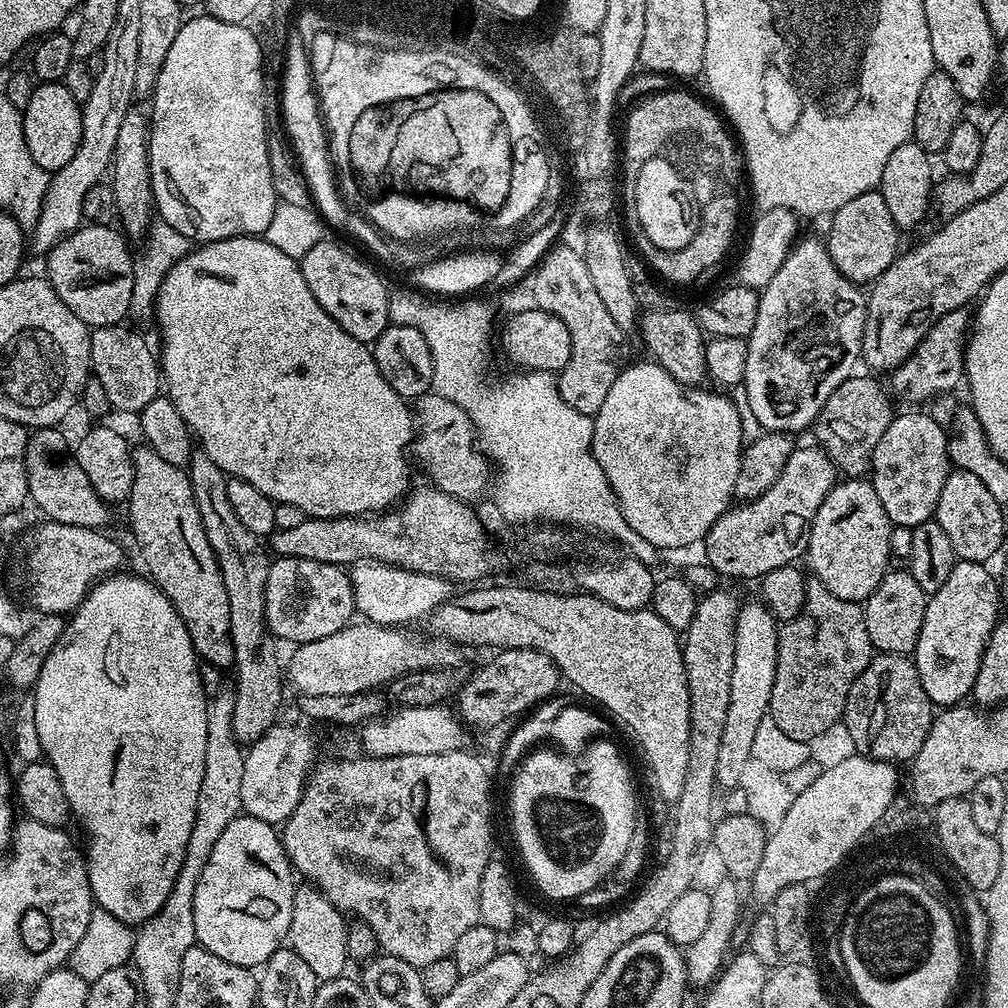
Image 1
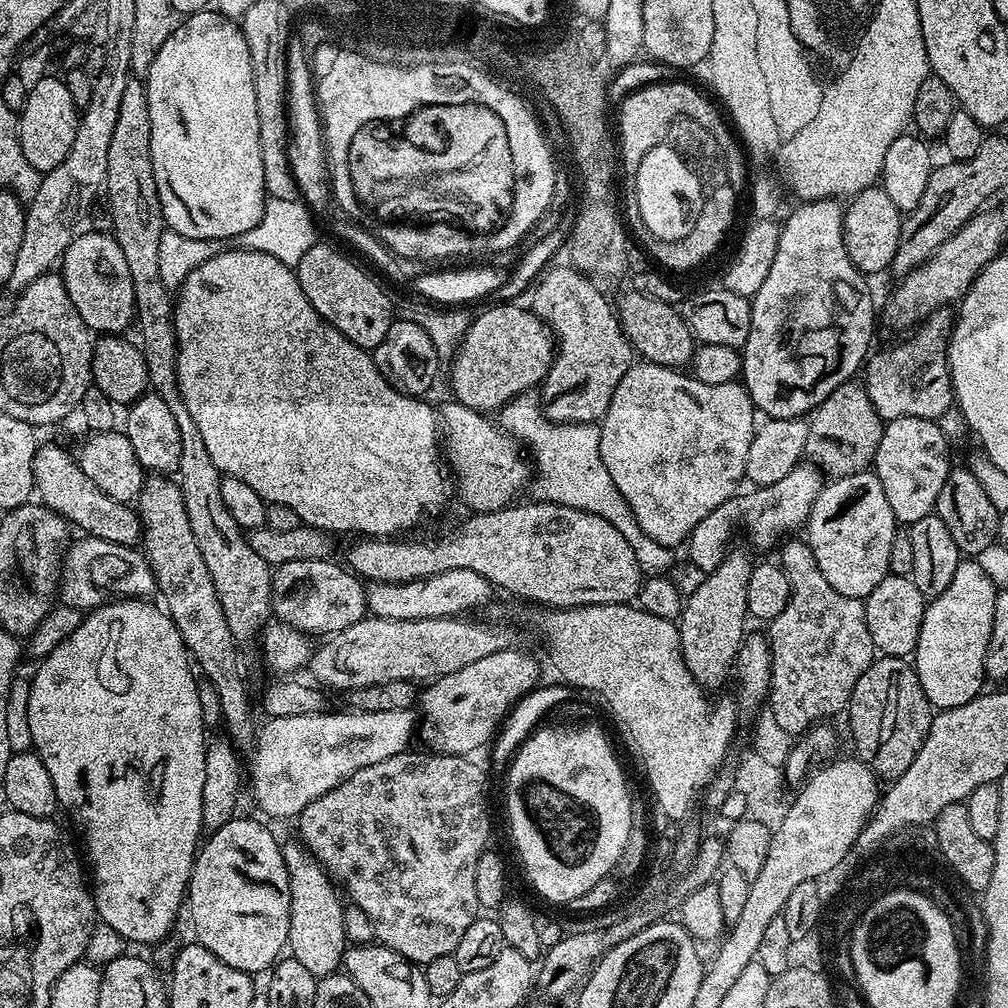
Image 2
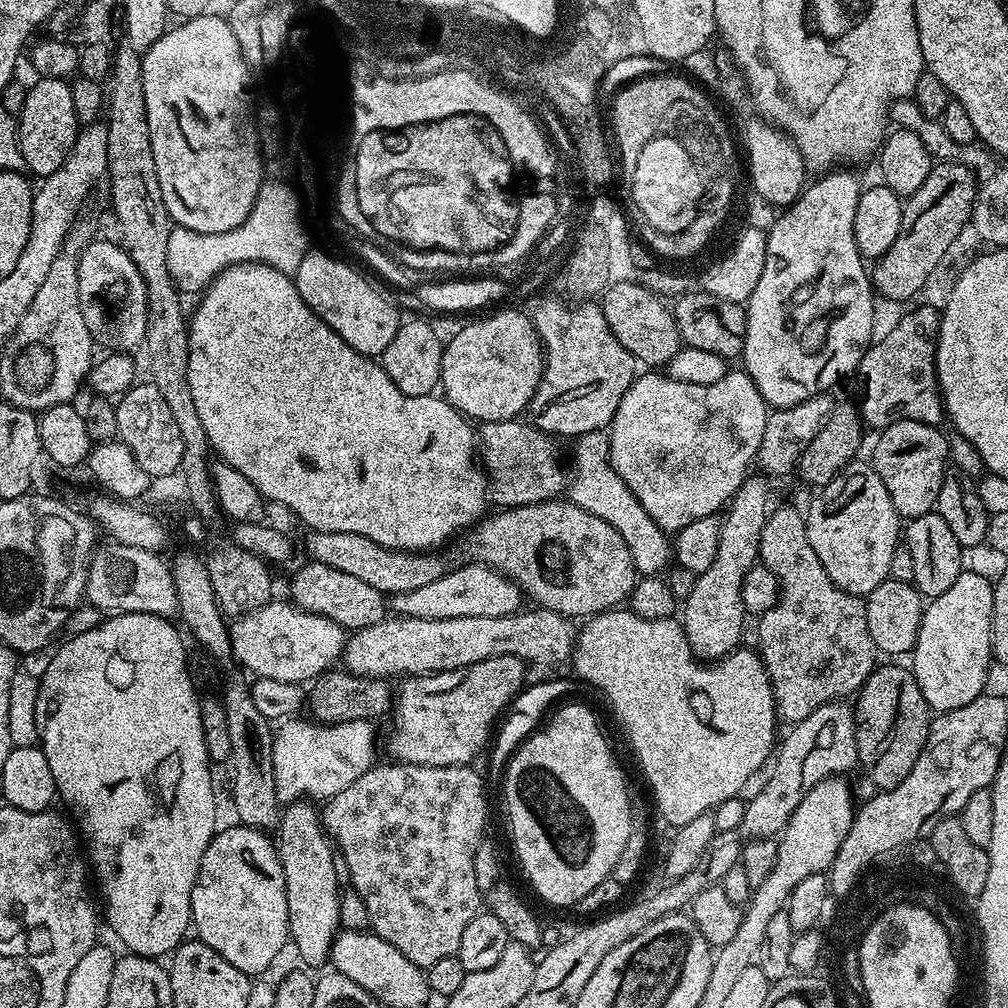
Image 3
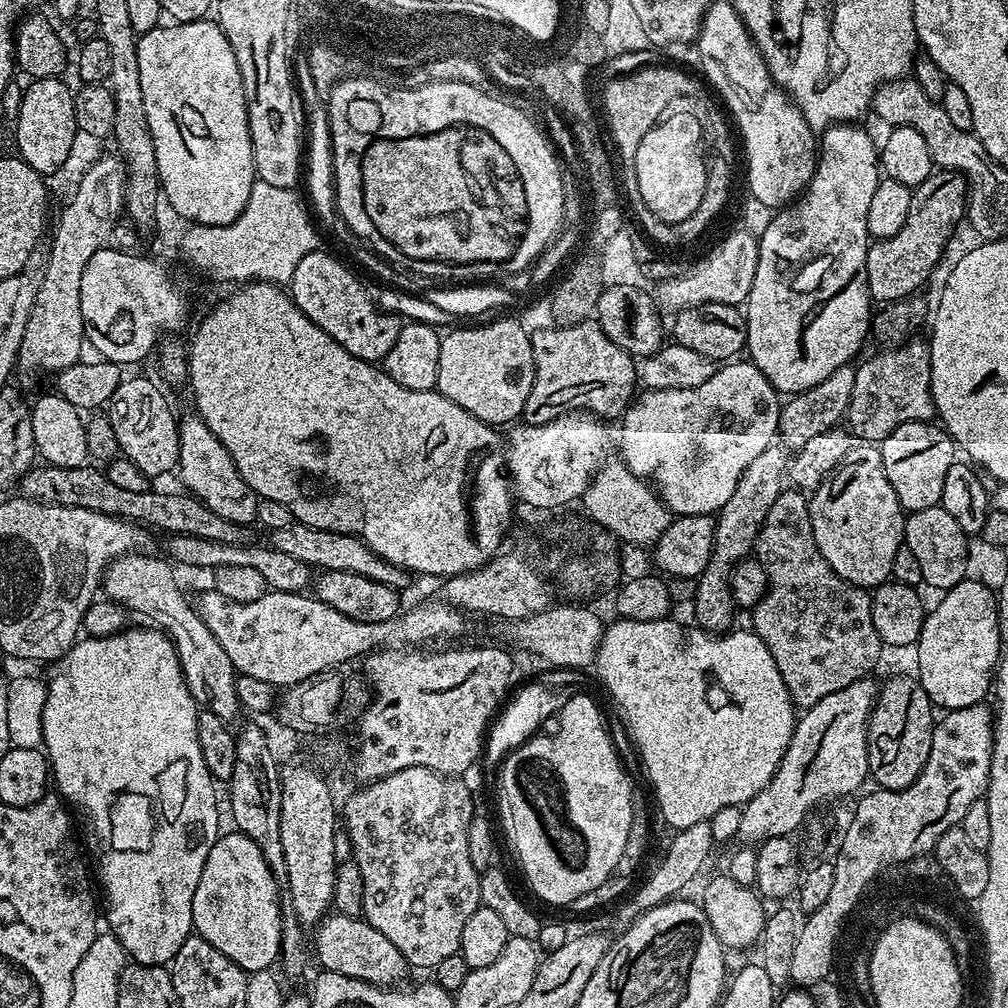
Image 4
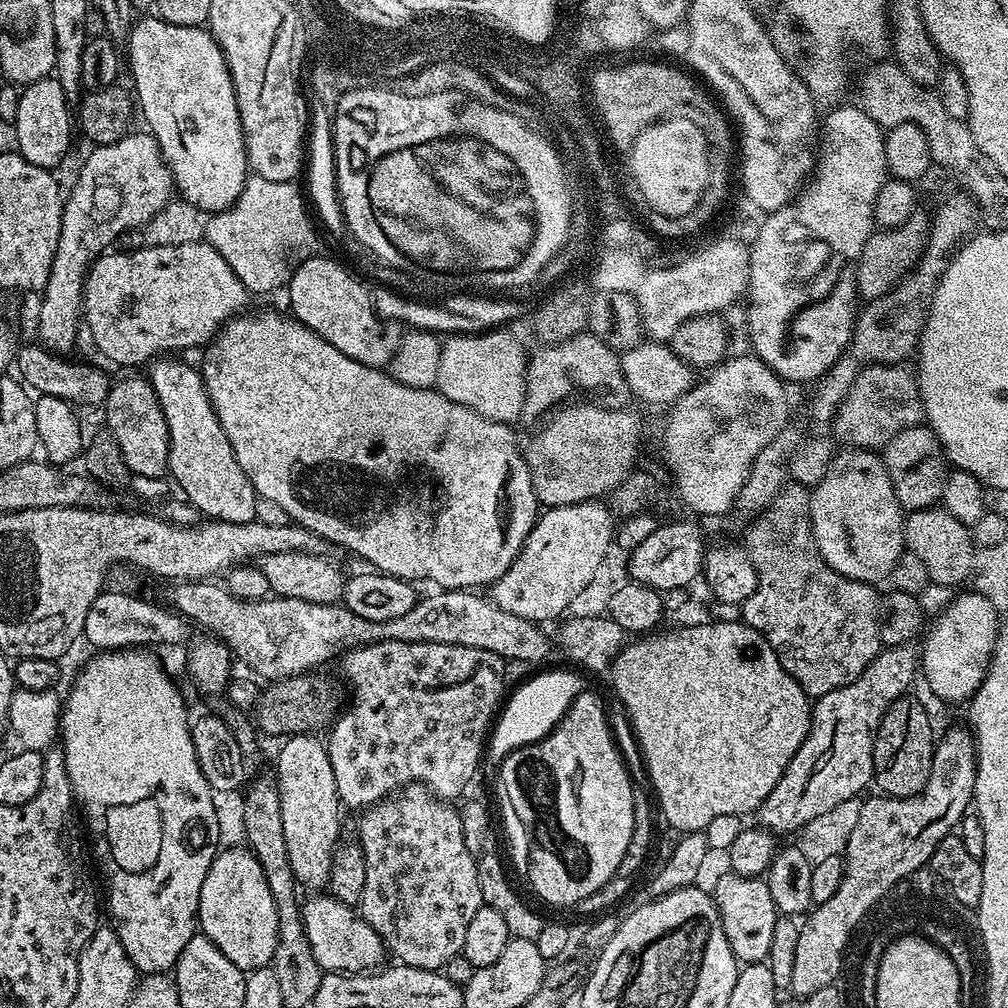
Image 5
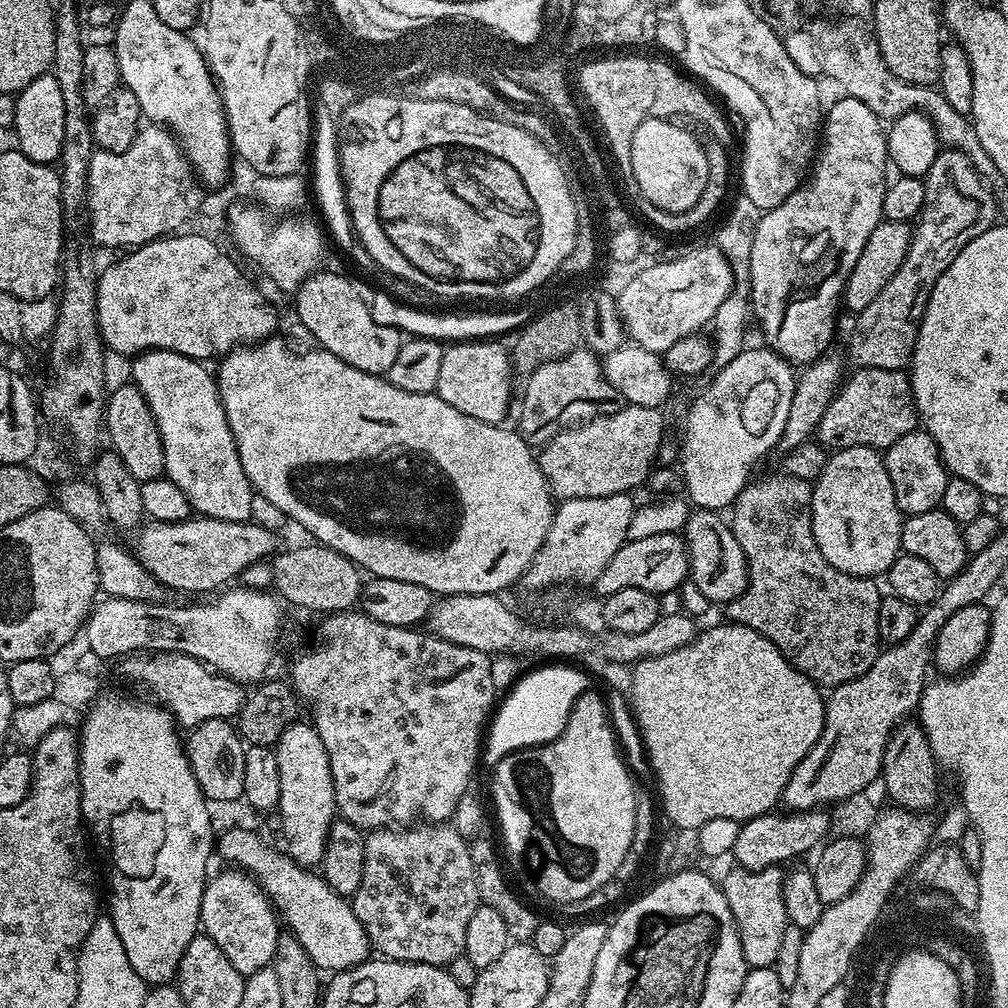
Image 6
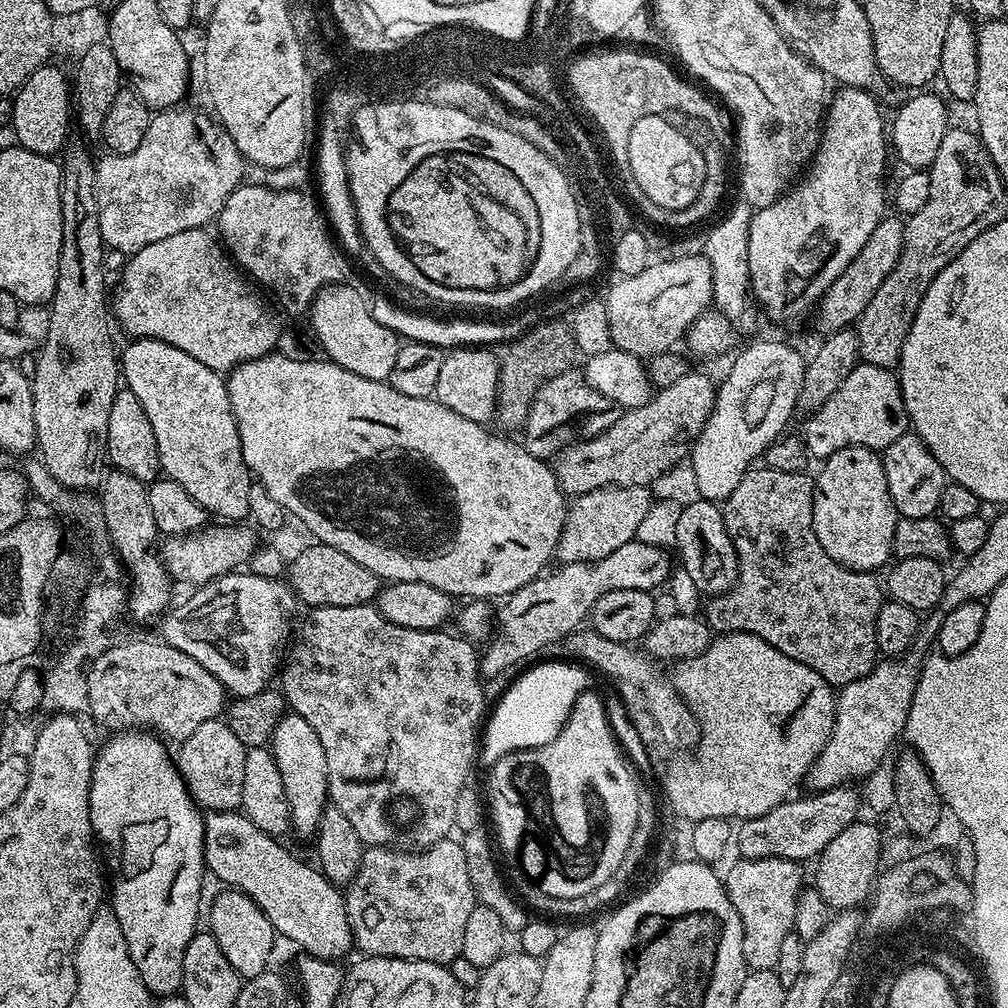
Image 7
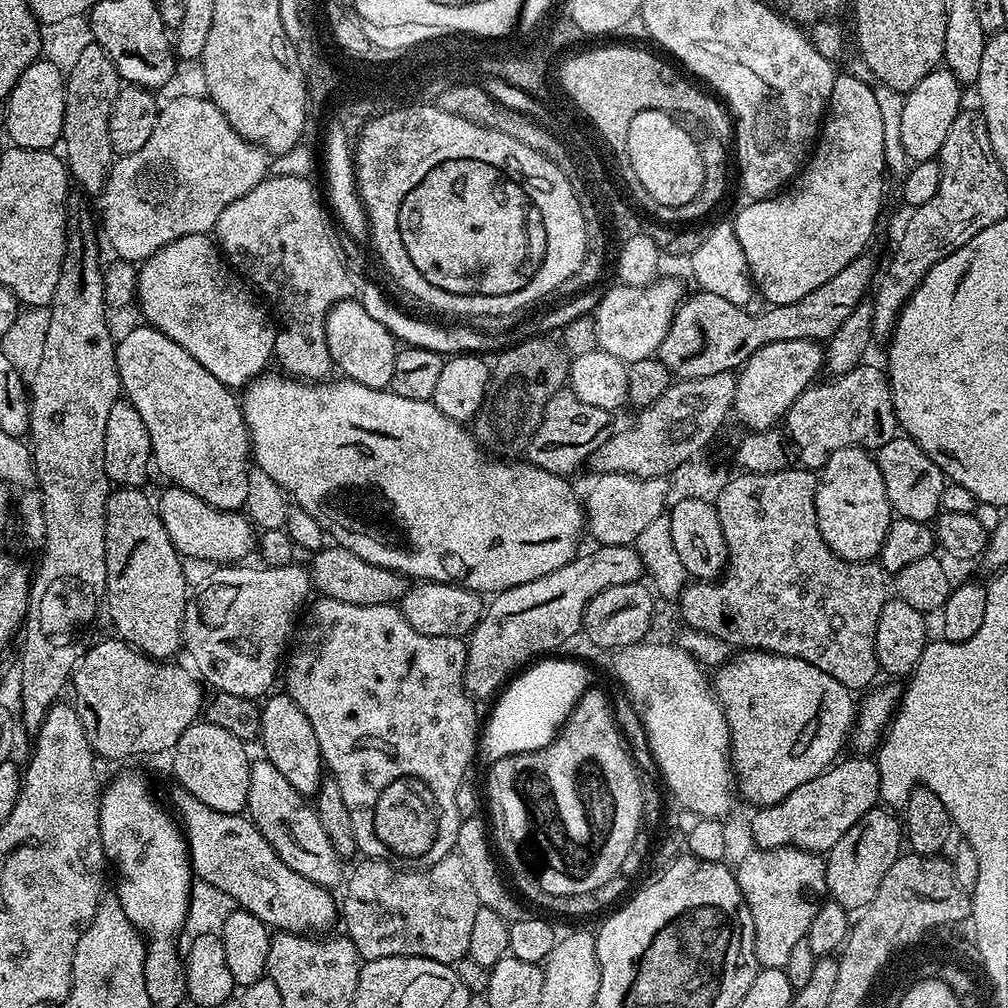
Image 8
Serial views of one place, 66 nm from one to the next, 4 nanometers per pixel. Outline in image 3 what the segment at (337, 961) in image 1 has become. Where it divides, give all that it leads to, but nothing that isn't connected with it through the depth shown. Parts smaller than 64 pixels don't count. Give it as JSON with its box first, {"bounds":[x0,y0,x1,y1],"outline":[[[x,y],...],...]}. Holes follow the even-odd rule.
{"bounds":[278,799,342,965],"outline":[[[301,799],[283,809],[278,825],[278,833],[280,832],[278,851],[284,867],[286,890],[288,891],[288,935],[291,947],[296,947],[297,954],[306,963],[327,965],[332,954],[332,944],[342,928],[340,922],[342,887],[340,888],[340,880],[336,877],[336,860],[332,857],[333,841],[324,827],[321,813],[315,806],[317,806],[315,803]]]}

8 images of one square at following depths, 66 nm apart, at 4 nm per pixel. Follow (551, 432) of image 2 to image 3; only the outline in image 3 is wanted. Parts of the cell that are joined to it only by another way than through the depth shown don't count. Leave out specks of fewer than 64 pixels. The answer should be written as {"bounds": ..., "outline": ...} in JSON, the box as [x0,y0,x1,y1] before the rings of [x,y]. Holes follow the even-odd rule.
{"bounds":[566,431,674,576],"outline":[[[603,431],[588,432],[579,437],[575,444],[576,453],[572,456],[570,479],[566,484],[567,499],[582,510],[590,510],[590,514],[598,514],[602,522],[610,522],[610,526],[614,526],[614,530],[618,530],[618,534],[626,538],[626,546],[630,546],[634,566],[640,576],[663,573],[674,556],[673,541],[669,533],[663,532],[658,522],[654,522],[654,518],[650,518],[650,514],[642,510],[630,486],[626,486],[626,482],[622,482],[622,478],[618,478],[618,474],[612,469],[612,461],[608,458],[607,435]]]}

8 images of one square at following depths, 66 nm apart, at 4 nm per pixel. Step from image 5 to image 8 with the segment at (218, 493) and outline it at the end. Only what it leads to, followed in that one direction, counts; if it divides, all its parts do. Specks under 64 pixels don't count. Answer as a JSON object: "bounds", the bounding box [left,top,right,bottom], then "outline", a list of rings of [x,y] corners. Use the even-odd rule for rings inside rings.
{"bounds":[116,326,250,511],"outline":[[[151,326],[143,327],[132,328],[124,337],[119,337],[116,345],[116,365],[118,366],[123,395],[128,403],[134,406],[134,410],[138,410],[138,414],[142,414],[142,422],[146,422],[146,430],[150,434],[155,471],[160,471],[168,479],[166,481],[197,495],[198,498],[202,498],[212,507],[220,508],[222,511],[243,509],[246,502],[246,482],[250,471],[250,441],[248,439],[248,428],[244,424],[244,409],[237,393],[222,382],[218,382],[218,378],[214,378],[214,374],[210,374],[210,370],[206,370],[206,366],[202,366],[202,362],[194,362],[194,358],[190,358],[190,354],[186,354],[186,350],[182,350],[182,346],[178,346],[178,342],[174,342],[174,338],[166,338],[166,334],[162,334],[158,329]]]}

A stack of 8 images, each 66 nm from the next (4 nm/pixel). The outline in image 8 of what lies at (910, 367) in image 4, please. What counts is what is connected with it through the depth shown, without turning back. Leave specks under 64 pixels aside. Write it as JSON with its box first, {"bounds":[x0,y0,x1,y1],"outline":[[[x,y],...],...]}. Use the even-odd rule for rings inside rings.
{"bounds":[787,362,898,470],"outline":[[[869,362],[850,370],[845,376],[829,379],[829,384],[813,383],[788,407],[787,439],[800,455],[799,463],[809,470],[823,468],[834,450],[867,448],[875,450],[886,446],[898,434],[894,398],[888,377]]]}

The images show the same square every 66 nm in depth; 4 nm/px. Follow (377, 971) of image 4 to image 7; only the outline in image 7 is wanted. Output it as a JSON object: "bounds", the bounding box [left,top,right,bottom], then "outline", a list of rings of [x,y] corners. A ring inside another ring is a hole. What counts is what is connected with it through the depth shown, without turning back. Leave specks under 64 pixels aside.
{"bounds":[204,811,353,961],"outline":[[[239,811],[208,812],[204,816],[204,866],[212,872],[229,889],[241,892],[250,897],[266,914],[272,923],[272,929],[277,937],[297,944],[301,953],[317,956],[323,960],[343,961],[348,951],[353,951],[352,927],[344,905],[345,893],[337,885],[331,884],[325,878],[319,867],[303,864],[288,848],[280,845],[281,841],[275,836],[266,834]]]}

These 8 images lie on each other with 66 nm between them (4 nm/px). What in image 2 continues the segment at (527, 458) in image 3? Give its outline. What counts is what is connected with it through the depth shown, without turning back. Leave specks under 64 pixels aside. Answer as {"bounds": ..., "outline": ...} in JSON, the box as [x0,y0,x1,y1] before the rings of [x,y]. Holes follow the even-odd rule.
{"bounds":[438,398,530,513],"outline":[[[454,398],[449,399],[449,404],[439,405],[438,415],[442,452],[450,472],[452,467],[456,475],[465,506],[472,508],[468,510],[473,513],[496,512],[499,508],[509,507],[519,497],[516,495],[530,484],[530,464],[520,457],[521,445],[493,421],[492,425],[485,413],[470,410],[470,406],[459,404]]]}

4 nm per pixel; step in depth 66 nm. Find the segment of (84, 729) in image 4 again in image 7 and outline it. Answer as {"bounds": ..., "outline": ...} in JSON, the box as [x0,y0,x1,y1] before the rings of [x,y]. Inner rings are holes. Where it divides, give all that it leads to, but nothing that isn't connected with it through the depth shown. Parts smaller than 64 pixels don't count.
{"bounds":[90,732,206,998],"outline":[[[123,732],[117,733],[115,736],[109,737],[108,739],[110,740],[106,741],[101,748],[99,745],[98,751],[95,753],[92,762],[92,777],[90,778],[90,822],[92,823],[92,830],[95,839],[102,845],[103,855],[104,852],[108,855],[108,864],[106,860],[106,868],[110,873],[110,900],[112,896],[110,907],[112,913],[114,913],[118,918],[118,926],[122,926],[122,934],[126,934],[126,946],[130,950],[130,958],[134,958],[134,966],[138,966],[138,974],[142,974],[142,982],[146,986],[146,990],[151,992],[153,997],[156,998],[174,996],[177,995],[184,986],[184,951],[186,950],[186,946],[190,946],[190,938],[194,938],[197,934],[198,925],[196,925],[196,923],[198,923],[199,920],[202,920],[202,912],[200,916],[200,891],[204,888],[204,876],[206,877],[206,869],[204,866],[204,816],[202,815],[201,809],[198,807],[196,801],[192,799],[191,794],[188,792],[188,787],[184,785],[184,780],[180,777],[180,771],[177,770],[173,757],[170,755],[170,752],[168,756],[167,750],[164,749],[166,744],[161,737],[148,732]]]}

